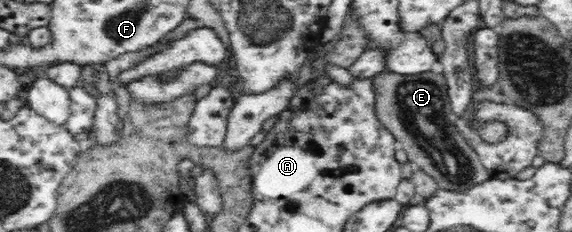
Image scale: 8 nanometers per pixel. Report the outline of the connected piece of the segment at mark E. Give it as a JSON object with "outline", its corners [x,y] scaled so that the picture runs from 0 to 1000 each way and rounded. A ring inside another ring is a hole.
{"outline":[[[755,306],[741,310],[741,319],[727,315],[724,328],[703,328],[675,310],[657,323],[654,341],[657,427],[661,427],[661,448],[657,448],[661,509],[694,595],[698,634],[708,647],[724,720],[757,759],[769,810],[783,819],[815,819],[836,784],[855,772],[853,728],[843,707],[837,664],[794,530],[790,431],[774,319],[762,319]]]}

